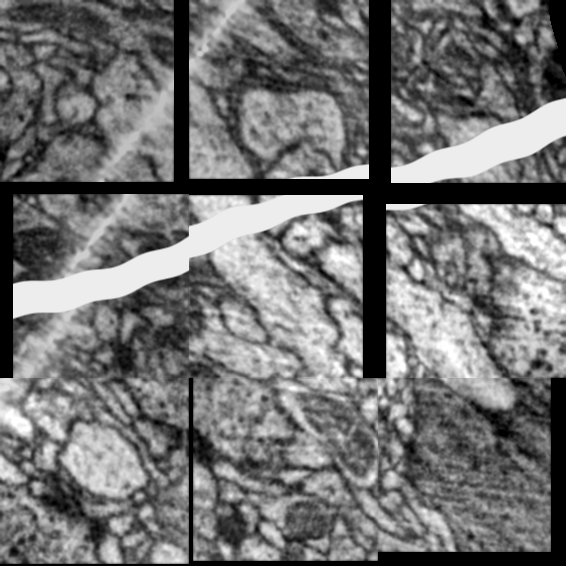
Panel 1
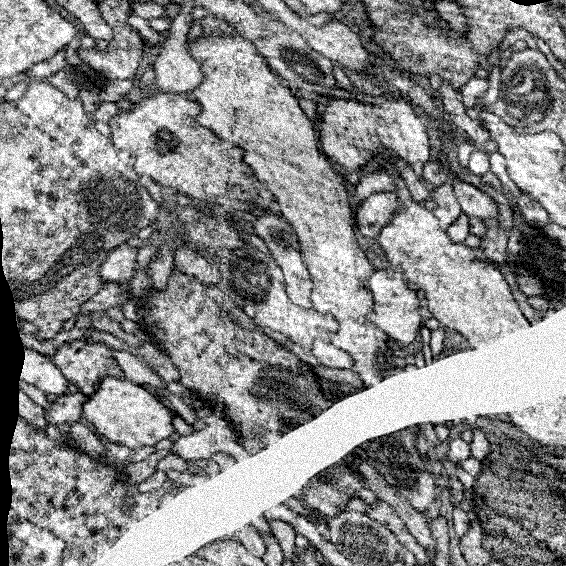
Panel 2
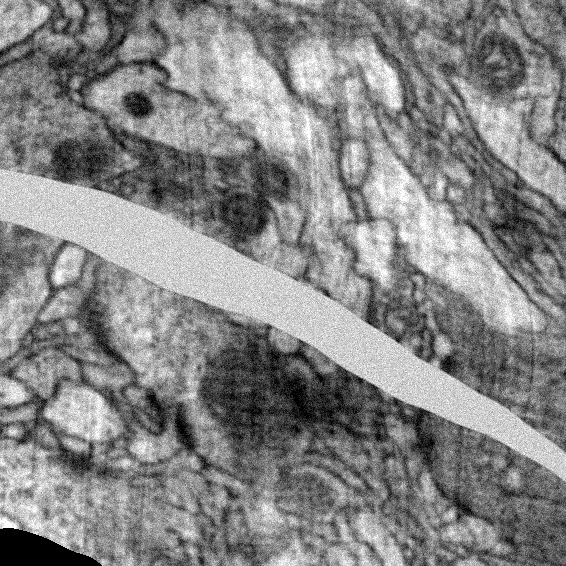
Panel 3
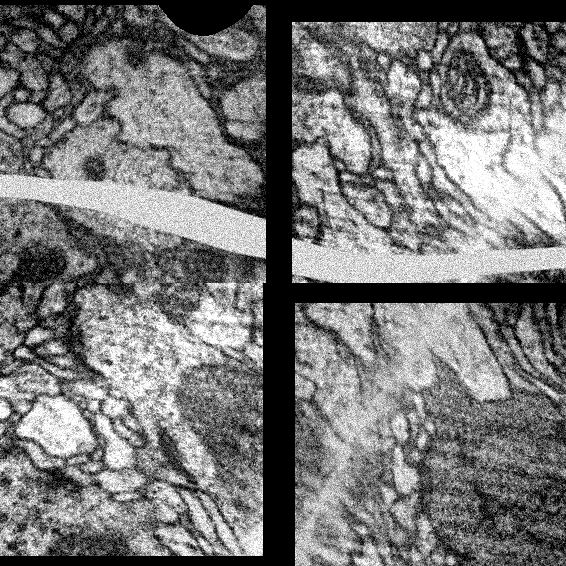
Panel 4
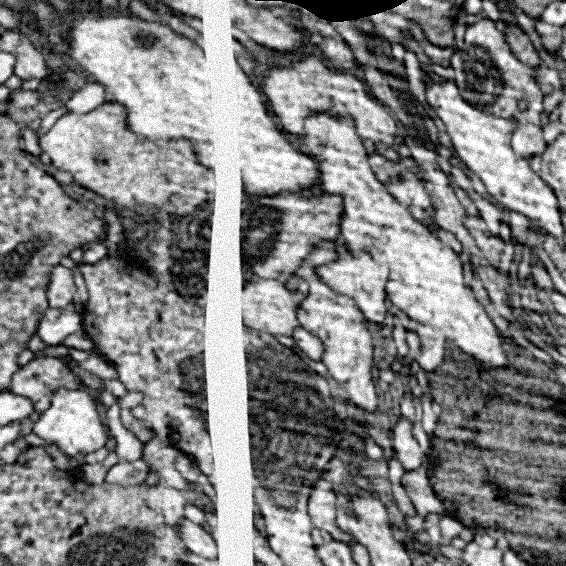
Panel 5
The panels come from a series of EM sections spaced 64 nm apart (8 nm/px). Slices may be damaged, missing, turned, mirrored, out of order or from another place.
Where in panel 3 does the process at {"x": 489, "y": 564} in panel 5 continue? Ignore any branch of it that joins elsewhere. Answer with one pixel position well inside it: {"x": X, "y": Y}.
{"x": 461, "y": 537}

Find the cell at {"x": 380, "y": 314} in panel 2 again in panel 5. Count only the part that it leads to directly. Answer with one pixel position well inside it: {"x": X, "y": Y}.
{"x": 365, "y": 281}

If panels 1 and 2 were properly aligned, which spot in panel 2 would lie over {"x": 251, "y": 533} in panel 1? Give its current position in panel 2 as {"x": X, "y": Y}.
{"x": 300, "y": 541}

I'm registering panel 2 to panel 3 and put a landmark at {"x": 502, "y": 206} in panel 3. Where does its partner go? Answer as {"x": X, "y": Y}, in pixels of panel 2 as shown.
{"x": 529, "y": 242}

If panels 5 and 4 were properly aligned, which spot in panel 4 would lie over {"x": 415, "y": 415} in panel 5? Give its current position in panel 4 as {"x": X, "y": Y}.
{"x": 410, "y": 435}

